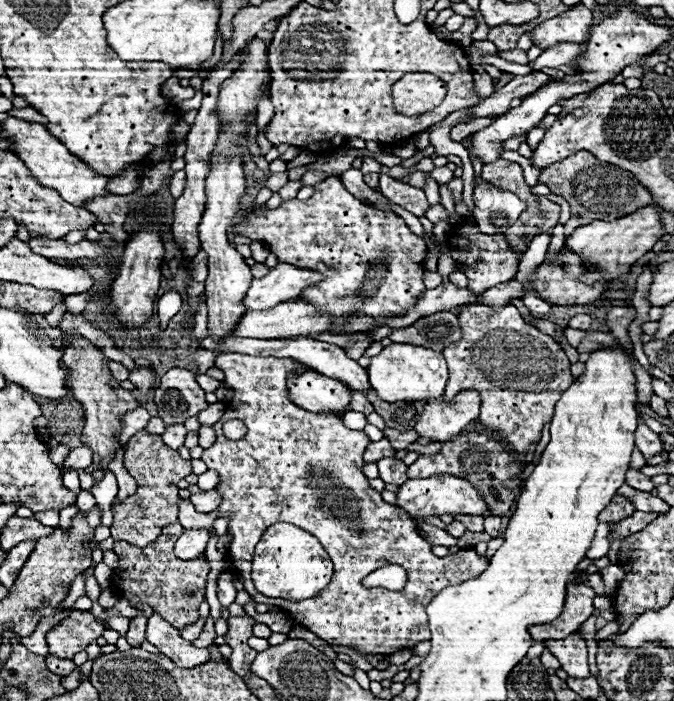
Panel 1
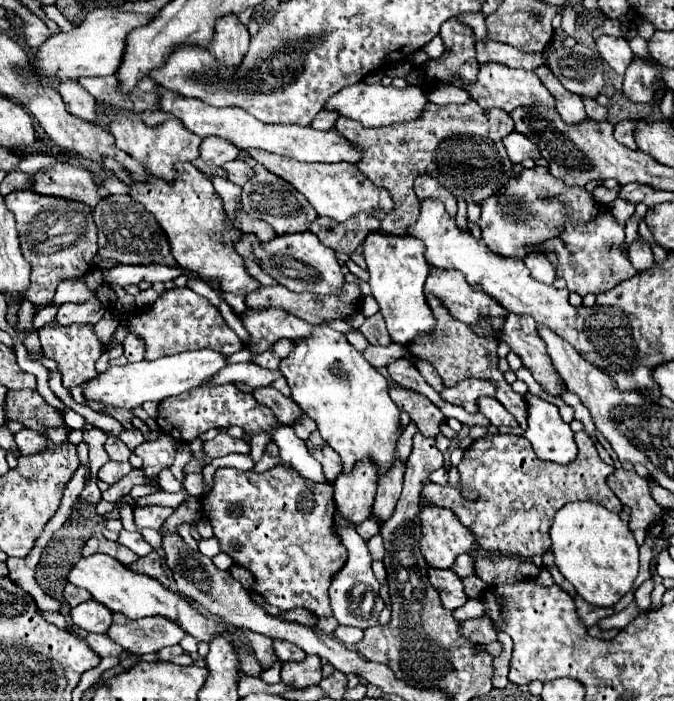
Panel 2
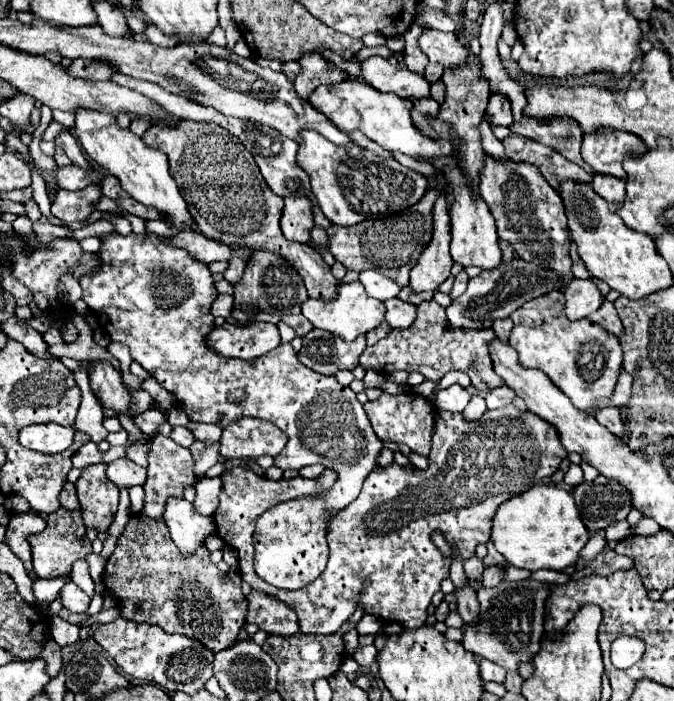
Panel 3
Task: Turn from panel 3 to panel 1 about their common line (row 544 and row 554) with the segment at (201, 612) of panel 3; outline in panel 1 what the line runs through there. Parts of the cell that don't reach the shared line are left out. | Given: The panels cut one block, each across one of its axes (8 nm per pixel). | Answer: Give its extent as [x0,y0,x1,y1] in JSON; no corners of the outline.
[110,524,210,630]

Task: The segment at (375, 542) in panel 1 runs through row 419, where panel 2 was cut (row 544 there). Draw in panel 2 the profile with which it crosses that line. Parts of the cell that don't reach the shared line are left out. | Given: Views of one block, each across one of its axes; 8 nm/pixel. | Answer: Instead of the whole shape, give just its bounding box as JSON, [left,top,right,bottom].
[202,464,348,616]

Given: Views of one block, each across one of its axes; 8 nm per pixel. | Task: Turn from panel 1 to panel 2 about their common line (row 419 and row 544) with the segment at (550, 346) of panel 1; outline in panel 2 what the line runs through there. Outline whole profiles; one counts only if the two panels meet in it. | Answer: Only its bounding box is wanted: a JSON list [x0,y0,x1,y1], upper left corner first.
[420,432,622,560]

